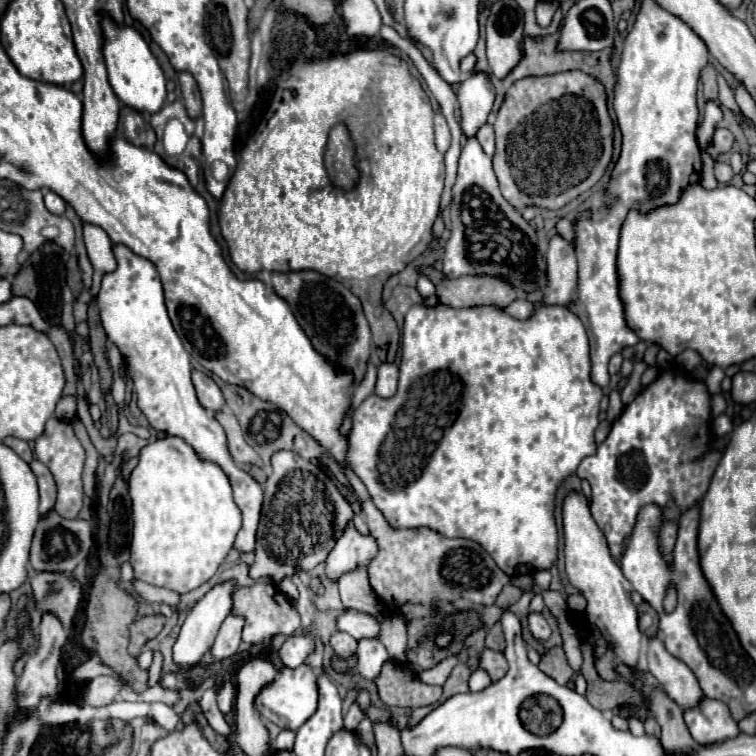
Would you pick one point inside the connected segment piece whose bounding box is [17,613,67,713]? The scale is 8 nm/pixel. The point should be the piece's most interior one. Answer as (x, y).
(39, 679)

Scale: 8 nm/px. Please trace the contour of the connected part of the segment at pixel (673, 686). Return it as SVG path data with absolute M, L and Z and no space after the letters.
M651 637L647 647L649 671L667 689L667 695L683 709L695 707L703 699L703 691L691 669L681 659L673 657L659 637Z

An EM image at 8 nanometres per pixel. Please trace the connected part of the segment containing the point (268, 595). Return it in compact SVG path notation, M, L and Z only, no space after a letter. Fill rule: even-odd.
M257 581L251 587L241 587L233 591L233 615L245 619L241 639L251 645L271 639L275 635L293 635L301 627L299 611L291 603L291 599L285 593L281 593L277 587L273 587L273 583L267 581Z

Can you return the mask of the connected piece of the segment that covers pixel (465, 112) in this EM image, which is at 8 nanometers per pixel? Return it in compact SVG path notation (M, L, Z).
M475 71L461 83L457 97L461 105L461 129L467 133L467 137L473 137L491 113L495 101L495 87L487 73Z

